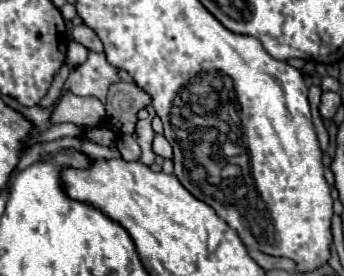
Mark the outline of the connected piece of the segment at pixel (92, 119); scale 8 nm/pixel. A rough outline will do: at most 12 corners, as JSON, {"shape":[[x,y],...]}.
{"shape":[[71,97],[57,105],[51,121],[95,127],[105,121],[97,99]]}

